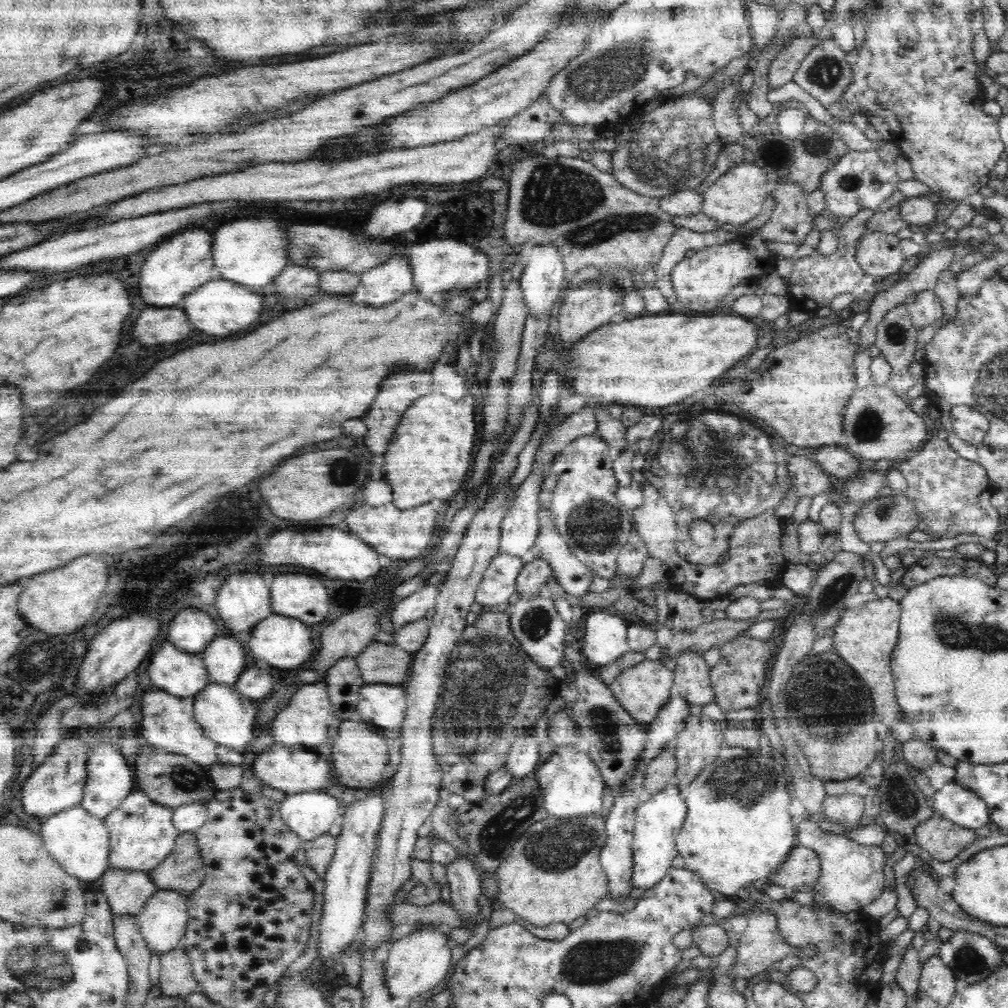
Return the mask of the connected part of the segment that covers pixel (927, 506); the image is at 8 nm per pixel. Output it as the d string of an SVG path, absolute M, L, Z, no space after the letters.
M947 439L926 441L909 460L902 458L899 470L908 484L904 494L914 503L918 519L928 526L927 532L935 535L932 540L957 534L978 534L988 539L998 536L1000 514L989 503L993 495L991 481L980 464L962 458Z

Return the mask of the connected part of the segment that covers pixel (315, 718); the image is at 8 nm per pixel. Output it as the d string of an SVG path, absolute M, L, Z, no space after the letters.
M321 680L300 686L289 702L290 704L282 708L278 712L278 716L269 724L273 741L284 746L300 748L308 748L310 746L312 750L316 750L317 747L328 741L327 720L333 712L331 711L325 682Z

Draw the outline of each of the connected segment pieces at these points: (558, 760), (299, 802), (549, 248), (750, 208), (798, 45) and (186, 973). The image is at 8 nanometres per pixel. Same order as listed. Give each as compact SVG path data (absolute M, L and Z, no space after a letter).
M563 745L555 748L548 762L536 771L538 784L544 790L544 808L550 816L558 818L586 818L598 816L602 810L602 796L606 783L592 758L580 746Z
M301 792L280 801L280 814L292 833L311 841L329 832L336 818L342 816L342 808L336 798L324 792Z
M554 244L533 246L530 261L521 275L523 298L528 305L528 315L550 315L560 296L561 283L565 279L564 263Z
M742 162L730 168L703 193L702 211L718 224L744 225L762 212L765 199L773 191L767 174L754 162Z
M801 36L791 38L783 49L778 51L770 63L768 72L768 90L772 91L793 80L802 60L816 46L814 37Z
M179 946L160 955L160 990L163 995L187 997L200 990L188 955Z

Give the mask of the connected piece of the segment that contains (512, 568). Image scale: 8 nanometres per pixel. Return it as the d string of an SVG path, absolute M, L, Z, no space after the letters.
M498 553L484 570L475 592L475 601L484 607L506 603L516 592L516 579L524 565L516 555Z

